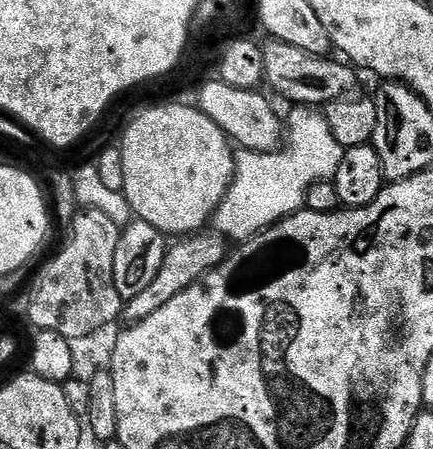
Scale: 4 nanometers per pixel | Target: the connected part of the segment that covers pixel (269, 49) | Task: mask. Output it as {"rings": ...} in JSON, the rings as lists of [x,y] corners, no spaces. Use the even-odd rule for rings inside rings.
{"rings":[[[271,39],[269,43],[261,45],[265,87],[268,86],[276,95],[291,100],[291,105],[325,106],[333,100],[349,97],[353,93],[350,91],[358,84],[359,73],[341,59],[330,60],[329,55],[309,56],[304,50],[296,50],[296,46],[288,46],[288,42],[276,39]]]}

